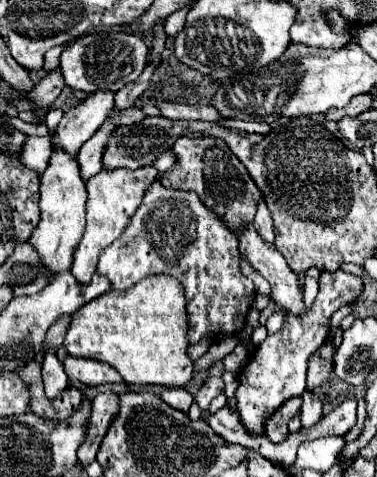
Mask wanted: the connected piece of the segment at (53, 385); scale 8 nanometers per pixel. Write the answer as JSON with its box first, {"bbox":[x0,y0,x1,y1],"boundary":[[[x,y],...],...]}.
{"bbox":[42,349,68,399],"boundary":[[[50,349],[44,355],[42,363],[42,381],[44,381],[44,393],[48,399],[58,397],[68,387],[68,375],[62,369],[62,363],[58,361],[54,349]]]}

